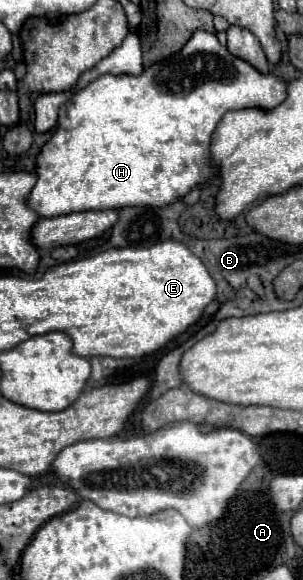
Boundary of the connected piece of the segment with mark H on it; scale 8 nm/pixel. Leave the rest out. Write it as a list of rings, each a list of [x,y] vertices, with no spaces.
[[[195,31],[193,33],[193,37],[187,41],[187,45],[179,51],[179,53],[175,53],[175,55],[171,55],[171,57],[167,57],[167,59],[163,59],[163,61],[159,61],[159,63],[155,63],[155,65],[151,65],[151,67],[147,67],[147,69],[143,69],[143,73],[141,75],[101,75],[99,79],[95,79],[93,83],[89,83],[85,89],[81,89],[81,91],[77,91],[73,97],[71,97],[71,101],[69,101],[69,105],[67,103],[63,103],[61,105],[61,109],[59,109],[59,121],[57,121],[57,127],[55,127],[55,133],[51,135],[51,139],[41,147],[41,151],[39,151],[39,155],[37,155],[37,167],[35,167],[35,173],[37,173],[37,183],[35,183],[35,187],[31,189],[31,193],[29,193],[29,199],[27,199],[27,205],[35,211],[35,213],[39,213],[41,217],[59,217],[59,215],[69,215],[69,213],[79,213],[79,211],[107,211],[107,209],[121,209],[121,207],[167,207],[167,205],[171,205],[171,203],[175,203],[177,199],[181,199],[181,197],[185,197],[195,185],[201,185],[203,181],[207,181],[209,177],[213,177],[217,171],[209,165],[209,143],[211,143],[211,135],[213,135],[213,131],[215,131],[215,127],[217,127],[217,123],[219,123],[219,119],[227,113],[227,111],[231,111],[231,109],[247,109],[247,107],[263,107],[263,109],[273,109],[273,107],[277,107],[281,101],[285,99],[285,83],[279,79],[279,77],[275,77],[275,75],[263,75],[263,73],[259,73],[257,69],[253,69],[249,63],[245,63],[243,59],[239,59],[239,57],[233,57],[221,43],[219,43],[219,39],[217,39],[217,33],[209,33],[209,31]]]

